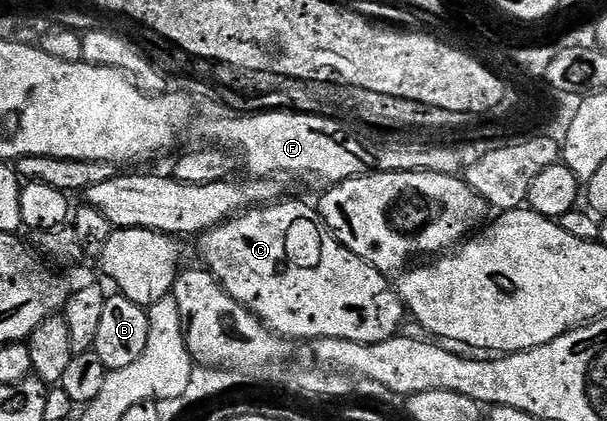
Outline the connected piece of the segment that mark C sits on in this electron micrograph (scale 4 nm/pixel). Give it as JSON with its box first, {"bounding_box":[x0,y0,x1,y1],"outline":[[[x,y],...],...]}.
{"bounding_box":[198,201,405,346],"outline":[[[283,201],[244,210],[198,239],[207,257],[206,269],[222,284],[225,292],[254,312],[272,332],[288,340],[336,338],[371,346],[374,342],[396,337],[400,333],[399,325],[405,319],[405,307],[392,279],[342,246],[314,205]]]}

